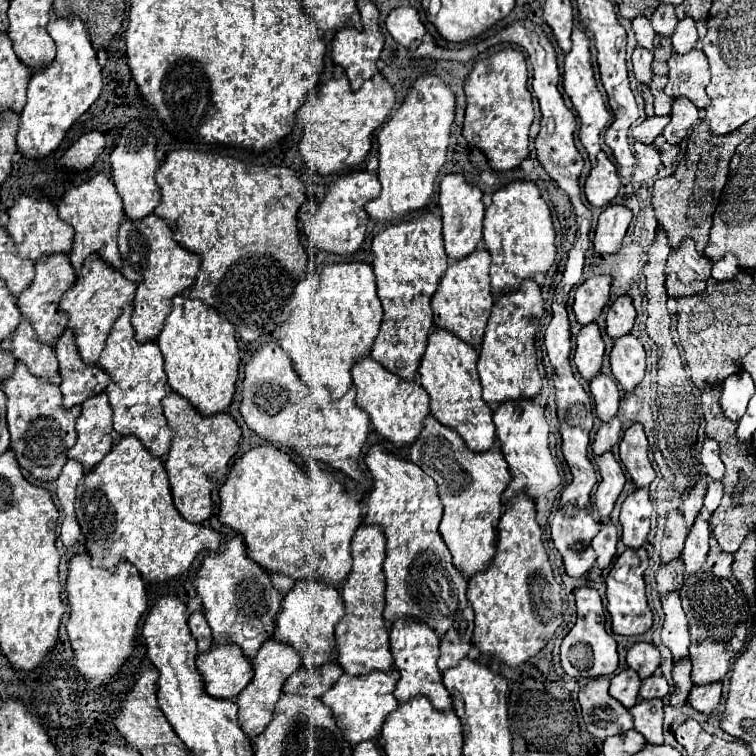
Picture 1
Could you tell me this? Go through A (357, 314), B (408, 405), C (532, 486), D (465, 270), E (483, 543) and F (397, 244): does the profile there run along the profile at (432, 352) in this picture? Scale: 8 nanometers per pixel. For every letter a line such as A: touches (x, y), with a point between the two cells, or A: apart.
A: apart
B: touches (427, 394)
C: touches (493, 423)
D: touches (456, 335)
E: touches (460, 436)
F: touches (424, 352)

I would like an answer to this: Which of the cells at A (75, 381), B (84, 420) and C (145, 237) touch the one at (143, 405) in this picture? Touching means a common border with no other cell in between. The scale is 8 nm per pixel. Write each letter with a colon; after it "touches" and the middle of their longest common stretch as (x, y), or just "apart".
A: touches (107, 374)
B: touches (112, 411)
C: touches (135, 329)

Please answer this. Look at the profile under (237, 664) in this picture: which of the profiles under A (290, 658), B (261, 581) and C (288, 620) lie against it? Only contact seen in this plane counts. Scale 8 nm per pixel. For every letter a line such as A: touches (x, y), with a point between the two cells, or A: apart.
A: touches (251, 677)
B: touches (236, 645)
C: apart

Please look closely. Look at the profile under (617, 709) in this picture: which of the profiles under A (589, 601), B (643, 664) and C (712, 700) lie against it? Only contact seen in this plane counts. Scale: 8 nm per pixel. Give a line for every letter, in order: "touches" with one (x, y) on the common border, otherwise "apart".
A: touches (599, 676)
B: apart
C: apart

